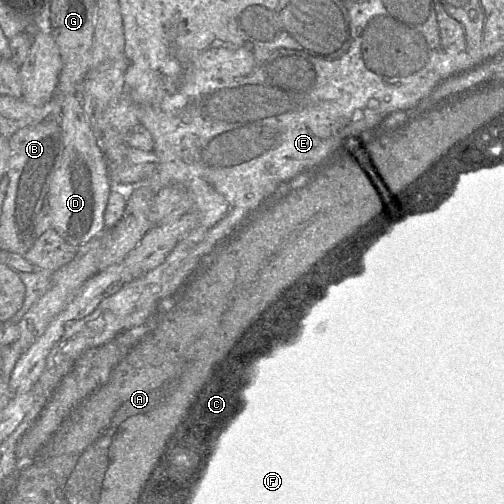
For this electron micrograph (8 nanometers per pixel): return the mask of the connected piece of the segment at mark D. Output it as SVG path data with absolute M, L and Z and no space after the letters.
M78 93L61 99L59 120L64 151L49 187L47 203L51 211L52 229L67 243L78 248L99 237L106 229L104 212L114 184L100 142L86 118Z

